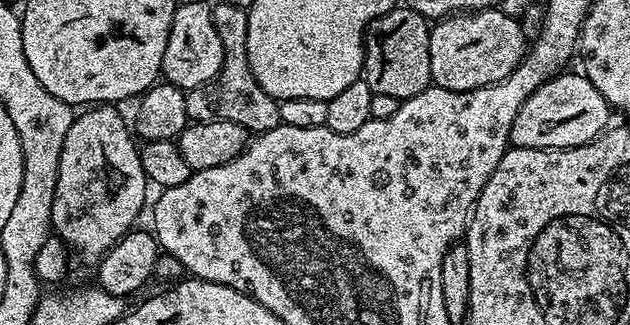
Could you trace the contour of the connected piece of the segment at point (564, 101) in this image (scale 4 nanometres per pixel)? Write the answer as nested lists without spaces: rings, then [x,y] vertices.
[[[566,70],[561,75],[553,76],[547,82],[543,82],[539,86],[539,90],[535,90],[535,94],[531,94],[531,98],[527,98],[527,102],[523,102],[523,106],[519,106],[515,120],[511,122],[509,143],[515,148],[574,148],[575,146],[583,146],[610,127],[609,115],[611,115],[609,103],[605,101],[603,94],[599,94],[599,90],[595,90],[595,86],[591,86],[591,82],[586,76],[578,73],[576,76],[573,70]]]

